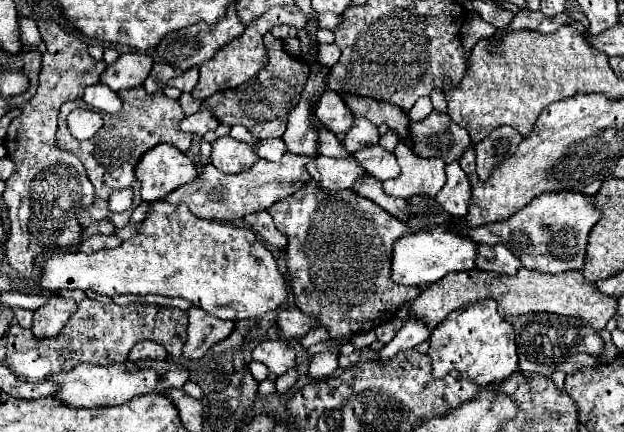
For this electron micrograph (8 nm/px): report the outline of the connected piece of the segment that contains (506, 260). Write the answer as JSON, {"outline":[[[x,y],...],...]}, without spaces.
{"outline":[[[479,246],[479,256],[477,256],[477,268],[481,270],[493,270],[499,274],[515,276],[517,270],[521,268],[521,262],[517,260],[515,254],[511,254],[505,246]]]}

